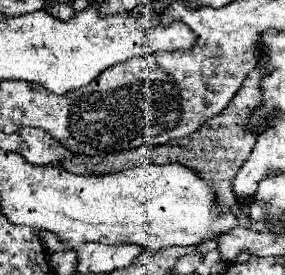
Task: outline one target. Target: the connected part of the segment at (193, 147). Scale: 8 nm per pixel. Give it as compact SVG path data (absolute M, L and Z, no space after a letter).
M255 69L247 75L241 89L231 99L231 111L225 109L219 117L215 117L215 129L207 121L193 135L189 135L185 139L165 143L165 145L159 145L159 147L139 147L139 149L131 149L131 151L119 151L119 153L107 153L107 155L95 155L95 157L89 157L89 155L83 155L83 153L73 153L71 159L61 159L55 165L63 167L71 173L97 173L97 175L103 175L103 173L111 173L111 171L123 171L123 169L139 167L143 163L155 163L155 165L183 163L183 165L195 169L199 173L199 177L209 181L217 189L217 197L219 197L217 207L219 207L219 211L233 211L239 217L239 225L250 228L252 221L239 209L232 185L239 167L247 161L247 157L251 155L251 149L255 145L253 129L247 129L247 125L245 125L251 109L255 109L255 103L259 103L259 69Z

